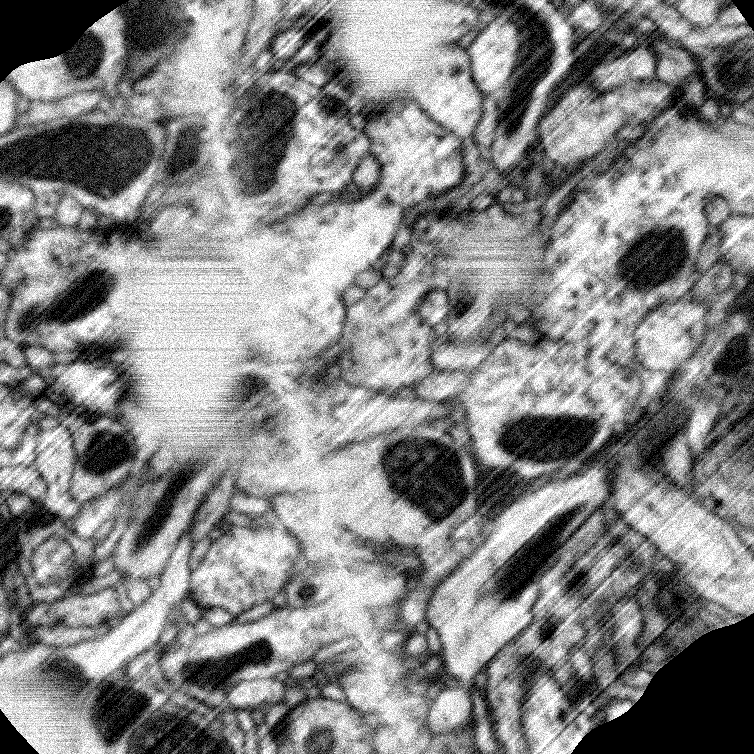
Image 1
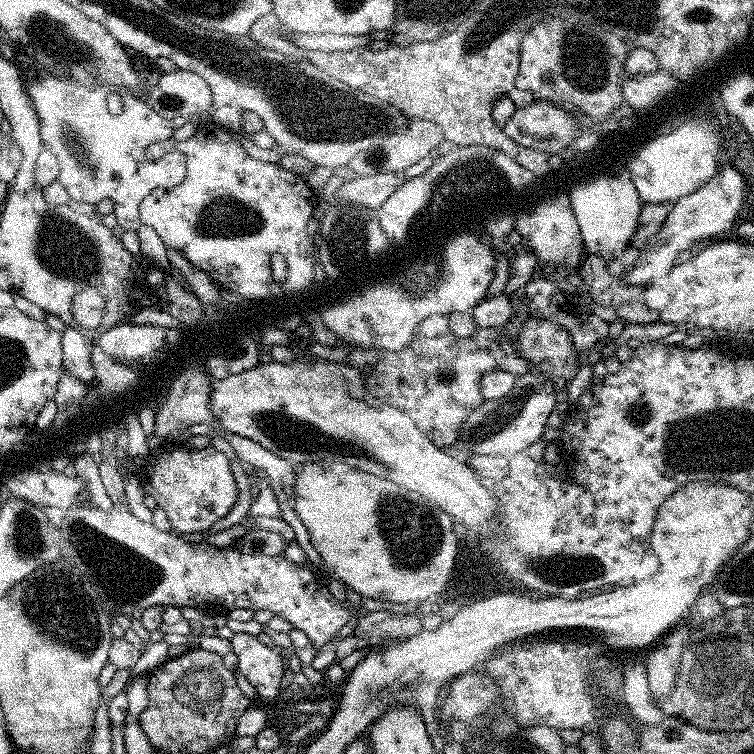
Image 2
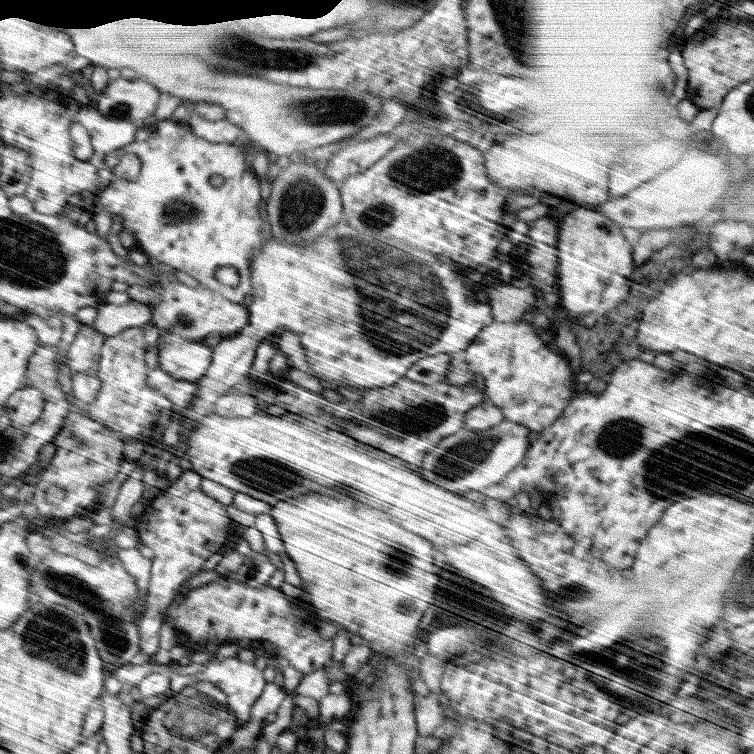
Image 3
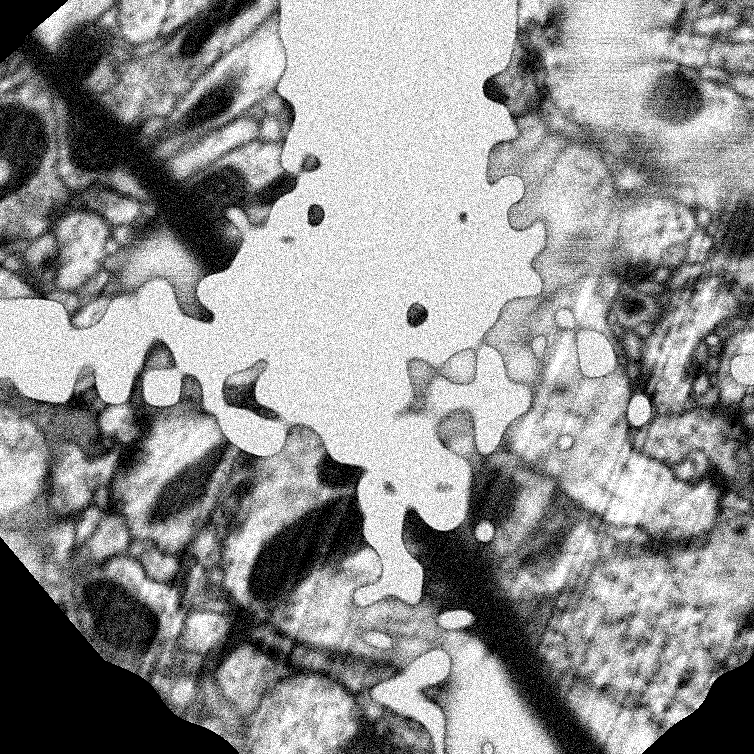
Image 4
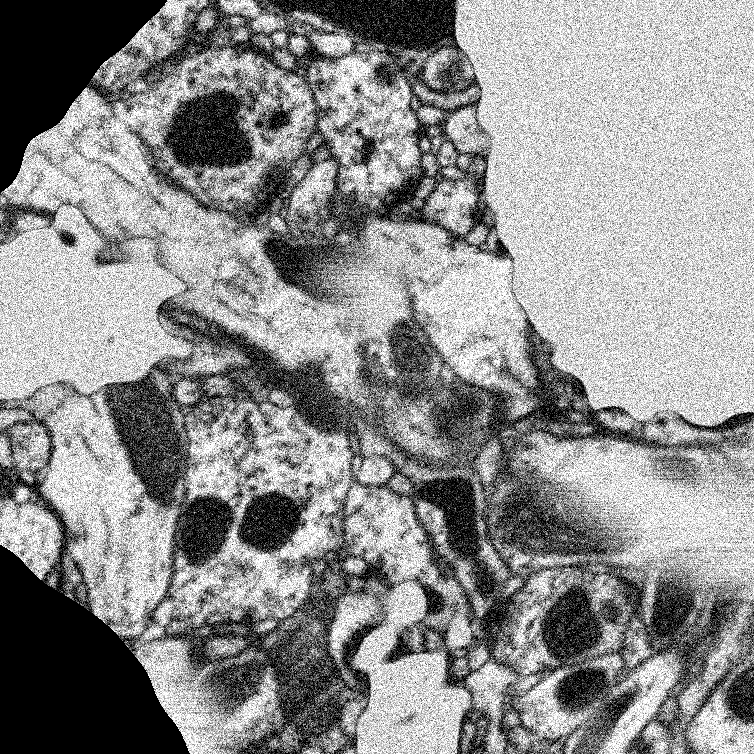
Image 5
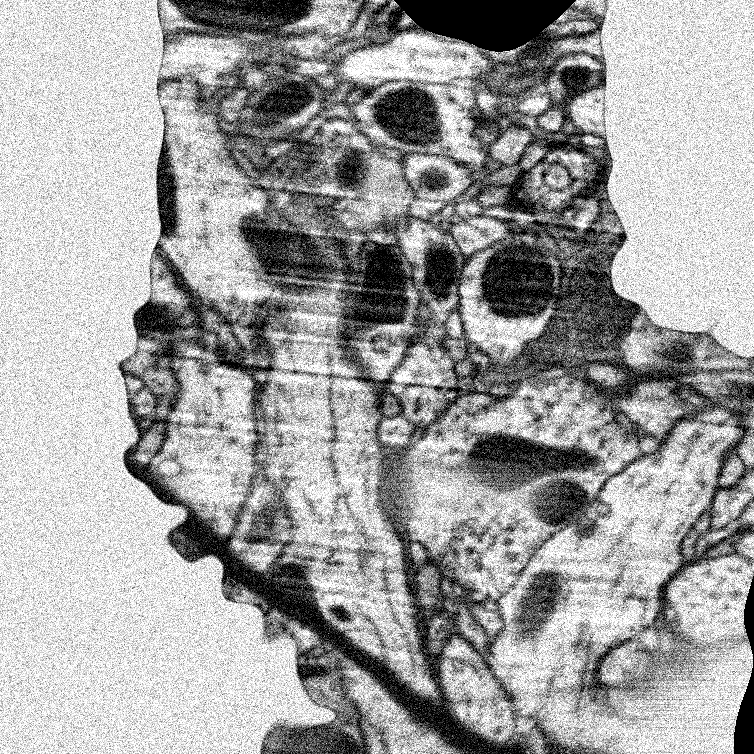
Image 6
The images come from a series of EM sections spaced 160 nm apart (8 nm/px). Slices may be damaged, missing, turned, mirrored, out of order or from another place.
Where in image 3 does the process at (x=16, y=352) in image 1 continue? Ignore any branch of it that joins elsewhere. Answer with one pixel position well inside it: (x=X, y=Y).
(x=39, y=122)

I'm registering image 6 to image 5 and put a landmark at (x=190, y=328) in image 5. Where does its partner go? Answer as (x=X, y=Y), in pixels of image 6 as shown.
(x=430, y=663)

